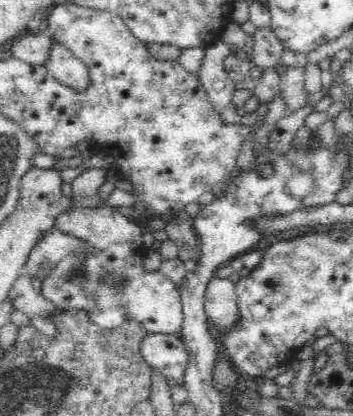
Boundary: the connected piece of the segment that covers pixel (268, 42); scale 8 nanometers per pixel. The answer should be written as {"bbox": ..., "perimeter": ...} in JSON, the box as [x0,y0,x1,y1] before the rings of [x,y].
{"bbox":[251,28,284,68],"perimeter":[[[258,28],[251,35],[253,43],[253,64],[257,64],[259,68],[273,68],[277,62],[281,62],[284,46],[277,38],[277,35],[268,28]]]}

